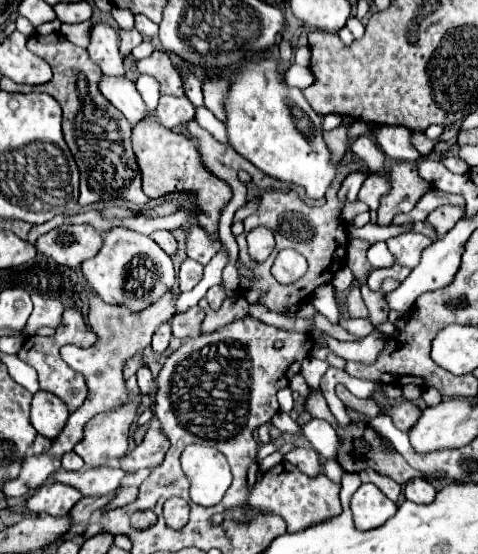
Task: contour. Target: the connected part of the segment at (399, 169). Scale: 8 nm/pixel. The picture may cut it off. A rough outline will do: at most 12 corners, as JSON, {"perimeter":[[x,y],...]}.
{"perimeter":[[410,162],[390,166],[378,226],[410,212],[428,188]]}

